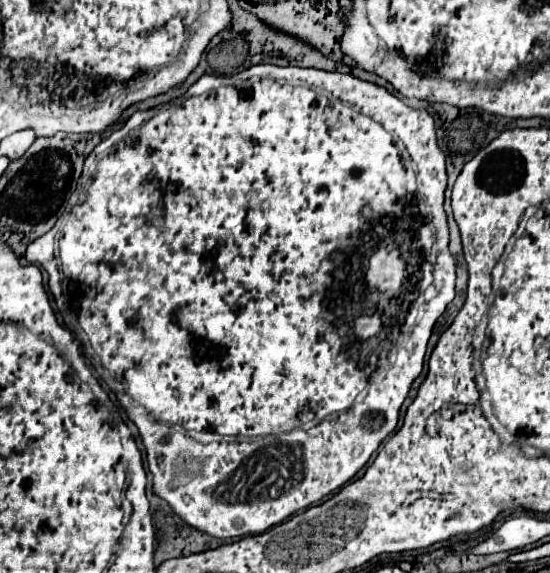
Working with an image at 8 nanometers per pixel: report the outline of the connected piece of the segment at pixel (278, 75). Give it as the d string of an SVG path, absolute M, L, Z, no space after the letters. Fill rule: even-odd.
M254 65L232 77L203 75L186 91L186 95L148 111L136 111L122 129L96 145L83 168L86 170L92 166L96 169L86 181L82 195L80 191L74 193L68 203L72 211L63 212L48 233L28 245L26 259L32 265L43 267L50 275L50 291L64 323L86 335L92 353L90 363L96 363L92 365L96 373L112 391L114 381L116 391L122 391L116 393L116 397L124 403L128 417L140 429L148 469L154 477L154 493L166 499L174 513L194 529L218 539L230 539L248 533L264 533L352 481L378 445L396 429L400 405L414 379L422 373L432 327L456 295L456 260L448 248L447 215L442 207L448 184L446 157L438 147L432 115L426 109L408 107L386 89L352 75L302 67ZM417 187L420 189L418 195L424 195L422 203L416 198ZM408 193L415 197L420 211L410 213L410 221L406 219L406 213L394 213ZM424 223L434 225L438 245L438 257L432 271L436 297L426 303L422 319L416 323L416 319L410 317L414 307L412 289L416 287L414 269L410 269L410 247ZM272 445L274 449L276 445L288 446L286 463L246 463L252 454Z

